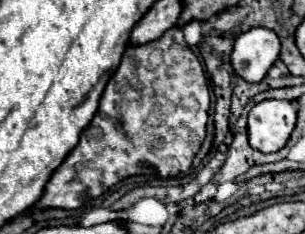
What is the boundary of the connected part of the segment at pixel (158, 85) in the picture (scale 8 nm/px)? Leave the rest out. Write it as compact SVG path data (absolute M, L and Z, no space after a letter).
M170 28L162 38L148 42L144 46L128 46L118 70L106 84L106 90L100 98L100 108L92 122L80 134L80 142L66 156L66 160L54 170L48 184L44 186L42 198L30 208L64 208L78 210L84 202L98 198L118 180L134 174L156 174L156 176L178 176L192 166L196 152L206 136L206 120L210 108L210 92L206 74L200 66L196 54L184 42L180 28Z

